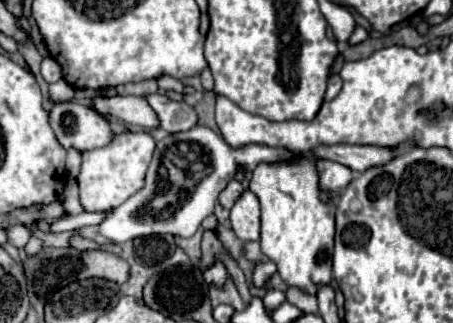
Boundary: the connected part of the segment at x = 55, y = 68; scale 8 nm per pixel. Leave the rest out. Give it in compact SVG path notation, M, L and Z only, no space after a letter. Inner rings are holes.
M51 56L43 58L43 62L41 62L41 76L45 78L47 84L51 84L51 82L59 82L59 80L63 78L59 64L57 64Z

